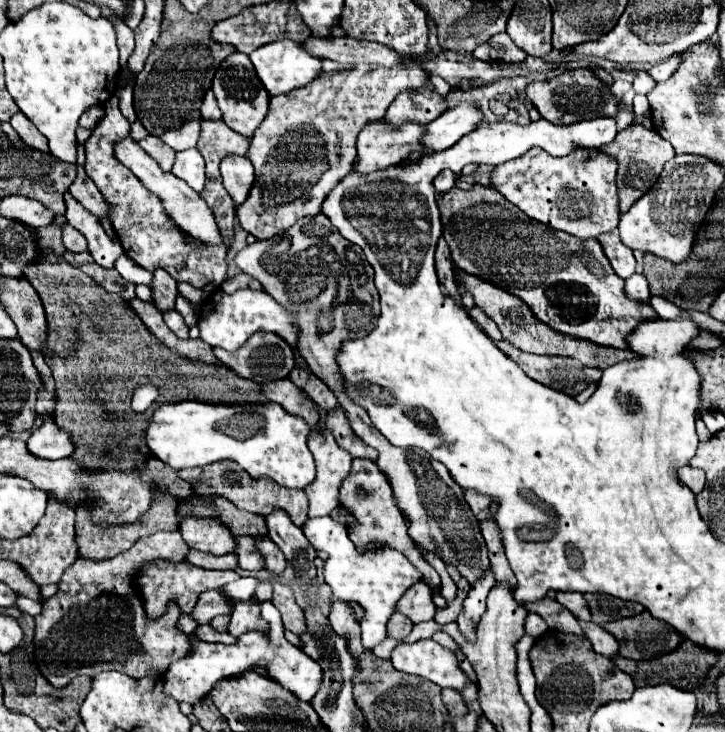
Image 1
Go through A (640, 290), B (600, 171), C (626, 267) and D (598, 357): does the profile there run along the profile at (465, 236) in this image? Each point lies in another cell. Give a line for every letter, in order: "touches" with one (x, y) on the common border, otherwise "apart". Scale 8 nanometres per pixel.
A: touches (630, 296)
B: touches (538, 220)
C: touches (609, 261)
D: touches (536, 315)

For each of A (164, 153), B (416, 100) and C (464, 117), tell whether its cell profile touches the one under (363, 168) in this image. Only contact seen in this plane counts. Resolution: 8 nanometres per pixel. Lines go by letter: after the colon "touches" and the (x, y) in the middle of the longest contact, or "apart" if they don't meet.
A: apart
B: touches (402, 124)
C: touches (414, 150)

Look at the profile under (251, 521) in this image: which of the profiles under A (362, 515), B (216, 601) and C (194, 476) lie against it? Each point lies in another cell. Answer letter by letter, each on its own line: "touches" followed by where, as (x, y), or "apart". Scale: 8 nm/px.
A: apart
B: apart
C: touches (236, 506)

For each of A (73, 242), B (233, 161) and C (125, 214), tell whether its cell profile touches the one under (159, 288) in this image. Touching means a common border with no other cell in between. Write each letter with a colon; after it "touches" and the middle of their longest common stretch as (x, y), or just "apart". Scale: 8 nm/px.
A: apart
B: apart
C: touches (167, 272)

